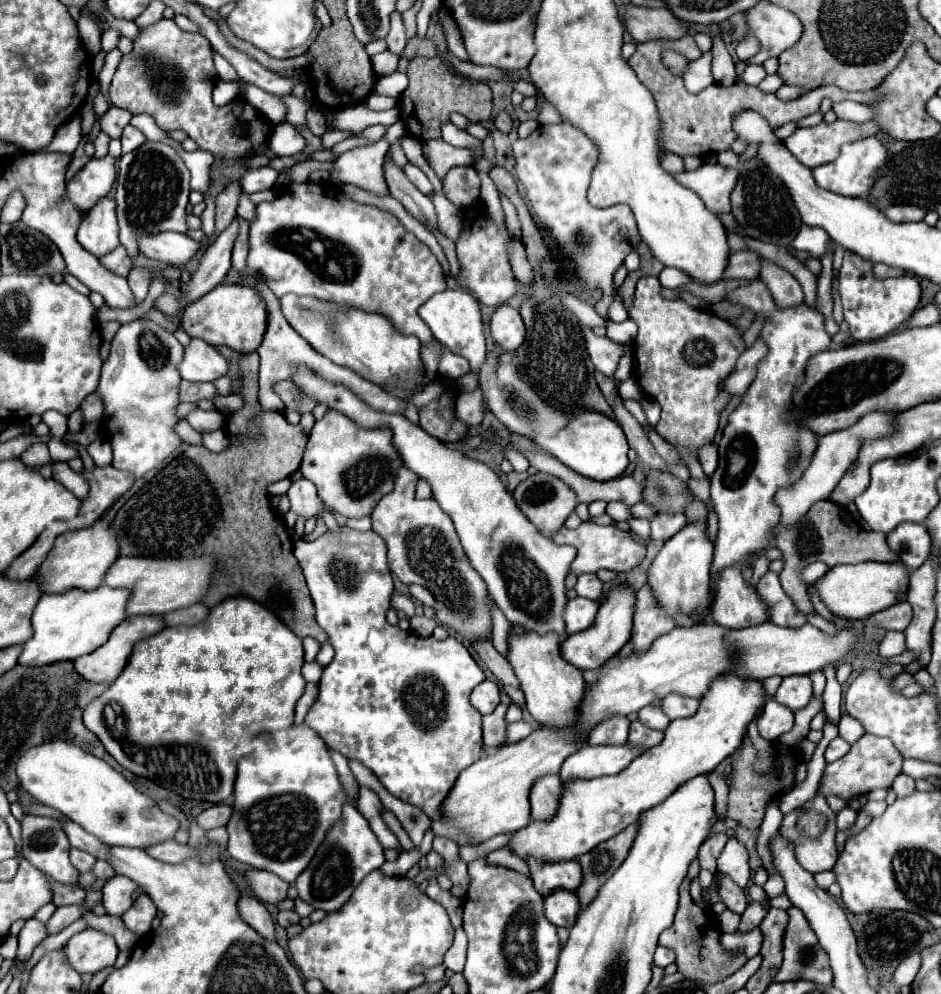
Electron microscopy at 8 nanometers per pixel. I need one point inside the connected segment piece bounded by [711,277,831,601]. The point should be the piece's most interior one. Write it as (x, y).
(761, 452)

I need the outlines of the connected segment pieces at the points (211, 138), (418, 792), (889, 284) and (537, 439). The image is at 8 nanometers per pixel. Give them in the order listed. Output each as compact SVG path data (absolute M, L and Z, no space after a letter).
M159 19L149 27L141 27L133 41L133 51L121 57L109 87L109 99L115 107L127 109L133 115L151 115L163 131L179 129L187 133L199 149L213 153L215 163L221 163L221 171L217 171L217 179L211 179L211 183L227 187L241 179L247 159L265 155L273 125L249 101L241 98L217 107L211 99L215 81L217 71L209 41L201 33L179 29L173 19Z
M341 527L339 533L327 531L311 543L299 539L295 543L295 557L305 573L315 603L317 623L335 649L331 665L323 669L319 697L309 709L305 725L315 729L331 749L347 759L361 761L395 797L419 807L431 819L439 819L441 805L459 773L483 755L481 713L469 703L473 687L485 679L483 669L475 663L467 647L453 637L445 641L419 637L385 621L393 579L387 565L385 541L377 533Z
M847 251L839 271L839 291L845 309L845 321L849 323L849 331L857 341L881 339L897 331L899 325L903 325L917 309L921 299L921 287L913 275L903 275L895 279L877 279L871 267L873 263Z
M487 357L485 365L481 369L481 389L483 389L487 407L511 433L529 437L533 443L537 443L541 449L555 455L561 463L565 463L573 471L577 471L589 479L609 481L613 477L619 477L627 469L629 445L627 445L625 433L617 421L605 417L605 415L599 415L595 411L581 411L573 417L553 411L519 377L513 363L499 365L497 357Z

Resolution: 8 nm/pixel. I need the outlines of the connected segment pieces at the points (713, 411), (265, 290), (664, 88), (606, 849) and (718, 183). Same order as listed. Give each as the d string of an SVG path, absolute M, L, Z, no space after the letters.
M657 277L639 279L633 305L629 309L629 319L635 321L639 327L639 333L633 343L637 381L643 393L649 397L653 395L653 399L657 399L661 405L661 419L655 427L657 433L671 445L685 445L693 453L697 453L697 447L711 443L715 437L715 431L719 427L719 413L727 405L727 401L717 401L715 405L715 399L721 393L723 381L729 377L729 371L733 371L735 361L743 353L745 345L741 333L727 321L715 317L711 311L693 309L683 299L663 299L659 295L659 289L661 283Z
M245 277L245 279L241 279L241 285L255 287L255 289L263 295L263 299L265 299L265 303L267 303L267 309L269 309L269 327L267 327L267 333L265 333L265 339L263 339L261 347L257 349L257 353L259 353L259 357L261 357L261 367L259 367L259 401L261 401L263 409L283 411L283 405L279 405L279 397L277 397L277 393L275 393L275 385L277 385L279 381L289 379L293 365L305 365L305 367L313 369L315 373L323 375L325 379L329 379L329 381L333 381L333 383L343 383L343 385L347 385L353 393L361 395L361 399L365 399L371 407L377 407L377 409L389 411L389 413L403 413L403 409L405 409L405 403L403 403L403 401L399 401L399 399L387 395L379 385L369 383L367 379L361 379L361 375L357 375L355 371L345 369L345 367L341 367L341 365L335 365L333 361L329 361L329 359L325 359L323 355L319 355L319 353L287 323L287 319L285 319L283 313L281 313L279 299L273 295L273 291L271 291L265 283L261 283L261 281L253 279L253 277Z
M685 35L677 41L663 41L663 39L655 39L655 41L645 41L637 45L635 55L629 59L629 65L633 67L633 71L637 73L639 81L651 91L651 95L657 101L659 107L659 115L663 121L663 147L665 151L671 151L675 155L687 157L703 157L707 153L719 153L719 151L729 151L733 141L737 139L737 133L733 131L733 119L737 117L737 111L757 111L759 115L763 115L769 125L773 129L789 123L789 121L797 121L803 119L810 114L819 111L822 99L829 98L833 103L843 100L857 101L861 105L875 105L883 99L883 89L871 89L871 91L863 91L863 93L852 93L841 90L836 86L821 86L793 99L793 101L781 101L775 93L765 93L759 87L747 85L747 83L735 83L729 87L723 85L711 85L707 89L703 89L701 93L689 93L683 85L683 79L679 75L673 75L661 61L661 55L665 51L677 51L681 55L685 55L685 59L693 61L701 57L701 51L695 43L695 39L691 35Z
M637 823L629 825L625 831L615 835L613 839L599 843L593 851L579 857L579 863L583 867L583 881L575 889L575 895L579 897L581 909L585 909L597 895L599 887L615 873L615 869L625 861L631 843L637 835Z
M719 163L717 165L701 165L697 171L687 171L681 175L675 175L679 183L693 189L705 207L713 213L729 213L731 203L729 195L737 181L735 169L725 169Z

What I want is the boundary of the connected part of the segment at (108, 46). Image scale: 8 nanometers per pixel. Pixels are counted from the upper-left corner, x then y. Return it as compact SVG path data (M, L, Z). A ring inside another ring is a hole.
M103 31L103 37L101 37L101 51L103 51L103 53L109 53L111 49L115 49L119 37L121 37L119 31L113 31L113 33L105 33L105 31Z

